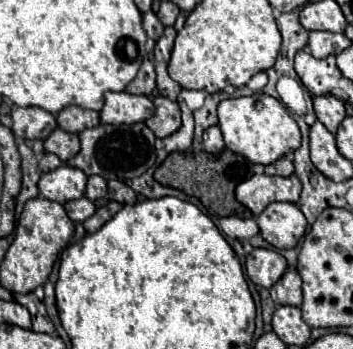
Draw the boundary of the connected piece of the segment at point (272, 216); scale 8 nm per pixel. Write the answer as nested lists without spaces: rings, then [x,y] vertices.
[[[271,203],[259,215],[261,237],[275,249],[291,249],[305,233],[307,221],[295,203]]]

